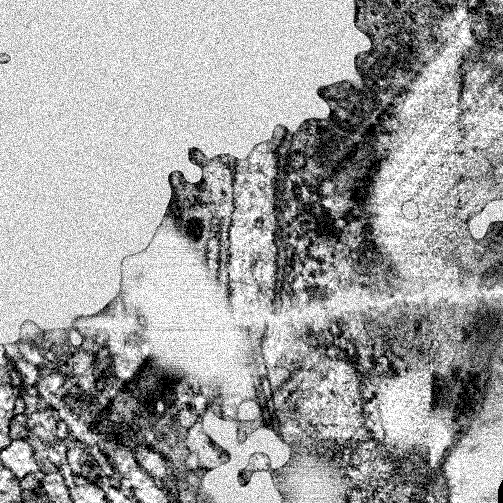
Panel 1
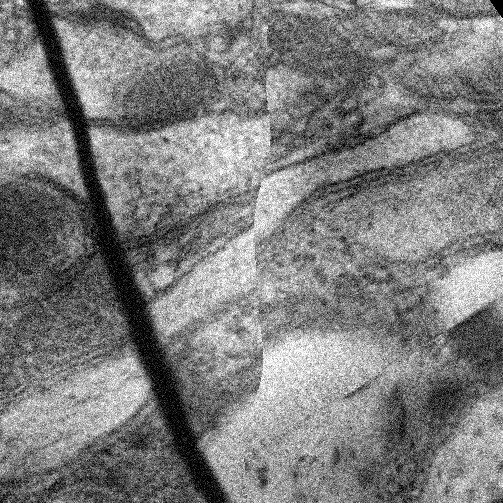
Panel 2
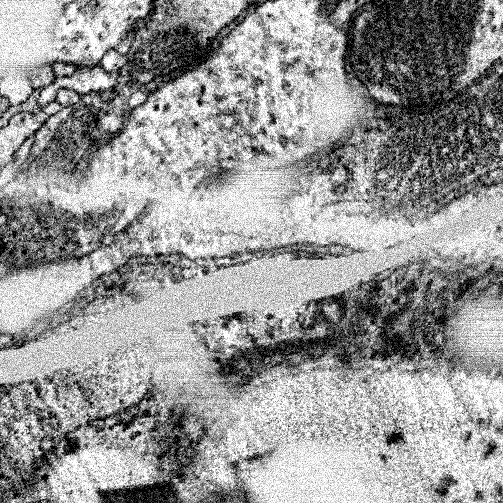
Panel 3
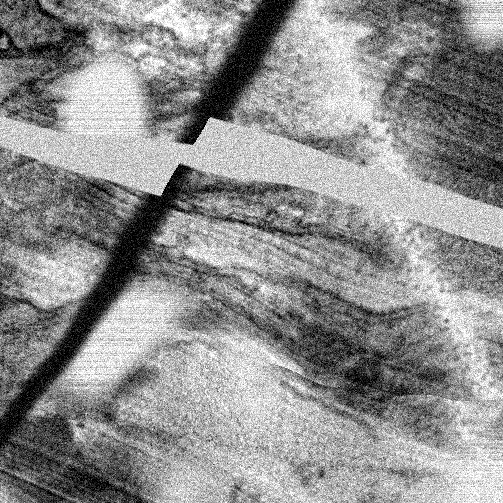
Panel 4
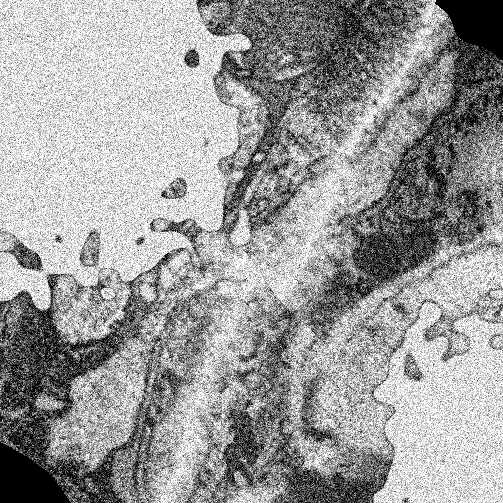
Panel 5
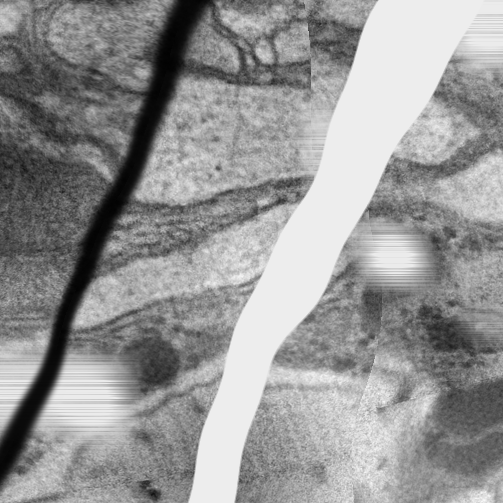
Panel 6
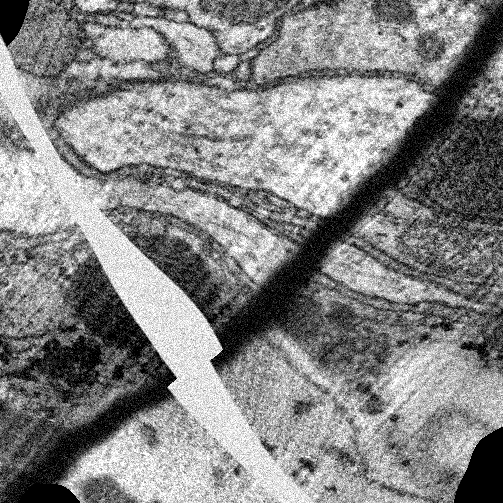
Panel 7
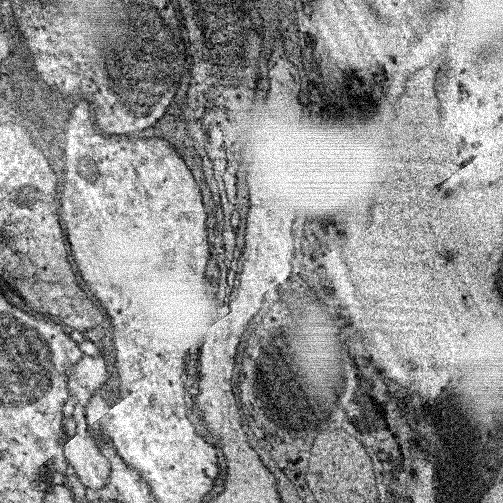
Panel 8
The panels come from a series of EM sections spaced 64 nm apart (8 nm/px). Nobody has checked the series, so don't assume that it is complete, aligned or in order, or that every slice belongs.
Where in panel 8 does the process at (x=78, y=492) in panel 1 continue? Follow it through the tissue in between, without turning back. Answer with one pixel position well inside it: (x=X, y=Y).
(x=80, y=450)

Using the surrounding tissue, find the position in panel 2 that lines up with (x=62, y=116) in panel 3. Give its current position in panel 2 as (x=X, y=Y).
(x=288, y=9)

